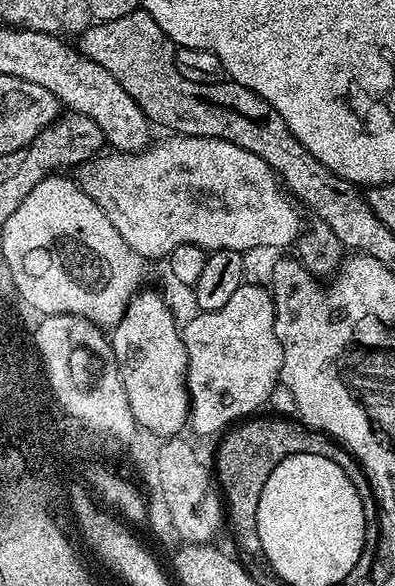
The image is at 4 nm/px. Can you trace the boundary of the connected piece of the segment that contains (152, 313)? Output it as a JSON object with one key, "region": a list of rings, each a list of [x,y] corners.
{"region":[[[141,290],[128,303],[128,309],[120,322],[110,331],[110,342],[120,366],[122,381],[126,385],[126,397],[130,401],[132,415],[141,428],[153,431],[159,437],[179,436],[190,423],[190,398],[188,395],[188,358],[184,348],[181,328],[168,308],[168,303],[156,291]]]}

